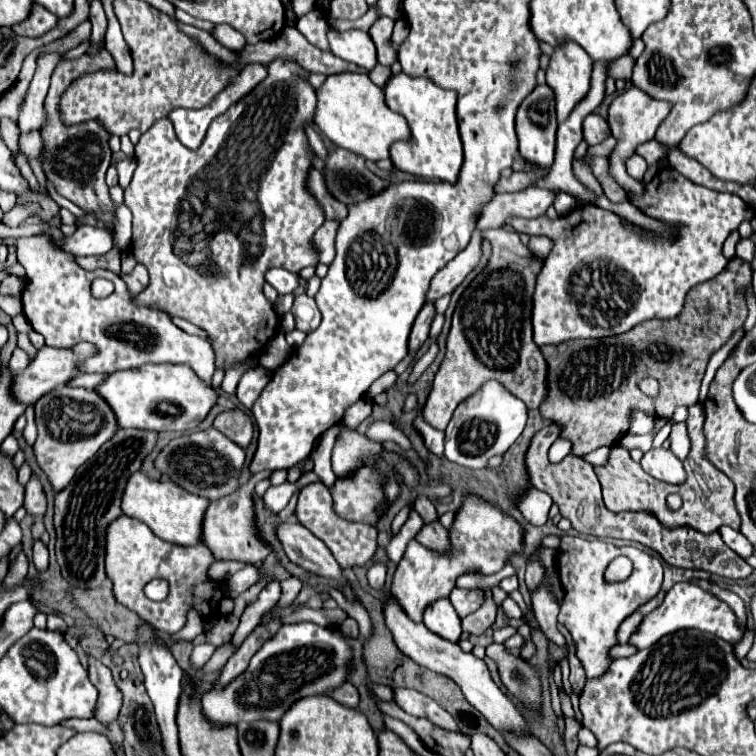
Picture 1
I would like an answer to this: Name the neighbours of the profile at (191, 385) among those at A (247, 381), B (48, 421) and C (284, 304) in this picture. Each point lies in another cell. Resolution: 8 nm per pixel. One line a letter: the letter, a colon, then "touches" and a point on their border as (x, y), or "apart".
A: apart
B: touches (109, 406)
C: apart

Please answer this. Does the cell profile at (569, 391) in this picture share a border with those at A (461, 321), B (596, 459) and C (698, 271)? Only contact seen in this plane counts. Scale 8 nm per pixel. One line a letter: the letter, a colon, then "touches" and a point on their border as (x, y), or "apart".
A: touches (546, 375)
B: touches (596, 449)
C: touches (641, 321)

